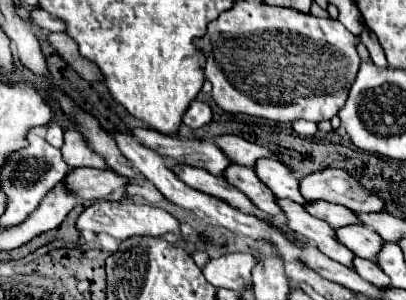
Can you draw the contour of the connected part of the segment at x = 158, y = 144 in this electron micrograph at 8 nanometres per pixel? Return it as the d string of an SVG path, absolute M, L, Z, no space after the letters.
M136 128L132 134L148 148L158 152L160 156L172 156L190 166L210 170L216 176L224 176L224 170L234 164L214 142L206 140L180 140L176 136L166 136L156 130Z

